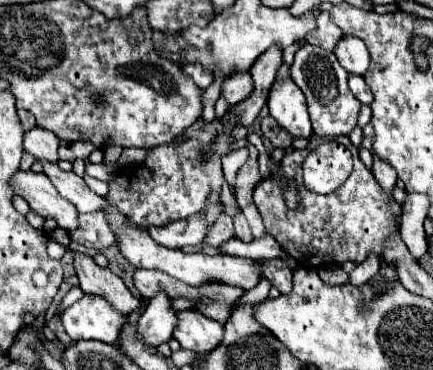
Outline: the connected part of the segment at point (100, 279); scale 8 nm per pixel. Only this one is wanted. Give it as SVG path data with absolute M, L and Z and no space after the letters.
M81 252L71 254L75 272L79 276L79 286L83 292L109 298L109 302L113 302L113 306L117 306L123 314L131 314L133 310L139 308L141 298L135 298L117 274L113 274L109 268L97 266L95 260L87 254Z

